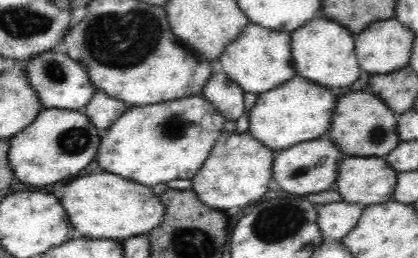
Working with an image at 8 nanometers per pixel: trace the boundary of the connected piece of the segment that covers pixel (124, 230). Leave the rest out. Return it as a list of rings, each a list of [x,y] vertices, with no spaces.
[[[99,170],[98,174],[76,178],[64,190],[60,203],[78,237],[123,242],[125,238],[148,234],[164,218],[164,205],[150,187],[108,171]]]

